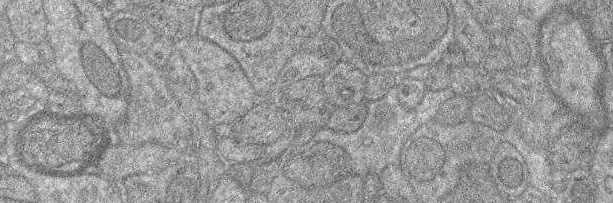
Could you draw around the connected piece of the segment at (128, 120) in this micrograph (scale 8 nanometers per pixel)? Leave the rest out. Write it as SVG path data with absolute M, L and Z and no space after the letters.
M120 51L122 66L127 74L130 90L125 117L113 127L116 141L128 146L157 142L174 146L180 138L190 138L191 126L168 87L162 68L153 65L145 54Z

